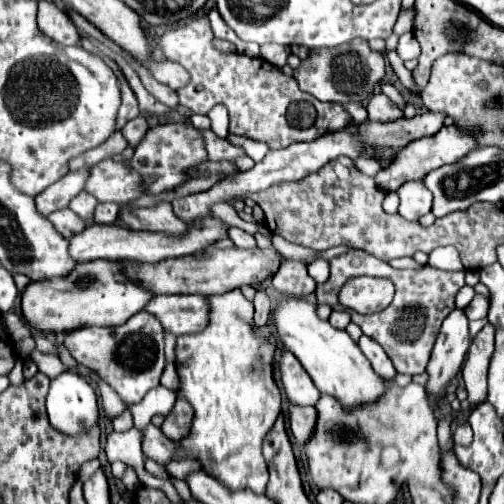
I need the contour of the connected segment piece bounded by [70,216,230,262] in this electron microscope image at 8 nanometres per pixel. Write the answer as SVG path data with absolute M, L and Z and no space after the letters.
M210 216L210 220L214 220L214 224L202 224L202 228L194 228L194 224L190 224L190 236L178 236L178 240L174 240L174 236L162 236L162 232L160 234L134 232L130 228L116 226L116 224L108 224L108 226L90 224L84 232L70 238L70 256L78 262L88 262L88 260L96 260L96 258L104 258L104 260L128 258L128 260L138 260L138 262L160 262L166 258L196 254L196 252L204 250L206 246L212 246L212 244L228 238L230 226L214 216Z

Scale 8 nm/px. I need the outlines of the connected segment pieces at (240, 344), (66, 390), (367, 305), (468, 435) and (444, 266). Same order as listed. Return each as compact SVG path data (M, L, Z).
M236 288L226 294L210 296L210 324L196 334L176 338L176 368L180 376L180 394L192 404L196 416L190 434L178 442L180 458L196 458L208 474L214 474L226 488L252 488L264 494L268 484L268 466L262 456L262 438L274 426L280 414L282 394L274 380L276 336L258 334L254 328L254 306Z
M62 372L60 376L56 376L50 382L50 390L46 396L46 412L48 412L48 420L50 424L62 432L62 434L78 434L84 430L90 430L94 424L98 424L100 418L100 410L98 410L98 398L94 388L90 386L90 382L86 382L84 376L76 374L76 372Z
M358 276L346 280L340 288L340 304L344 308L356 310L358 314L374 314L384 310L394 298L394 284L386 278Z
M467 421L459 423L453 432L454 442L461 445L468 445L471 443L472 439L473 433L469 423Z
M454 246L436 248L436 250L430 254L428 264L434 266L434 268L438 268L438 270L446 270L446 272L464 270L464 266L462 266L462 262L460 262L460 256L458 256L458 250L456 250Z

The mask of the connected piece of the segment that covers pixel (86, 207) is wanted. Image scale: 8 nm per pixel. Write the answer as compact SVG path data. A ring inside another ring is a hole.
M80 192L80 194L72 200L70 208L72 208L74 212L78 212L78 216L82 216L82 220L86 220L86 222L90 224L90 222L92 222L92 212L94 212L96 204L98 204L98 200L96 200L94 196L90 196L88 192Z

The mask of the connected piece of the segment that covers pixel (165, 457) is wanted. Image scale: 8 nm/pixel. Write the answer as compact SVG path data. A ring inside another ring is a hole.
M148 424L144 430L144 456L158 462L158 464L168 464L174 460L174 456L170 456L170 452L174 452L174 444L170 438L166 438L162 434L160 428L156 428L154 424Z

